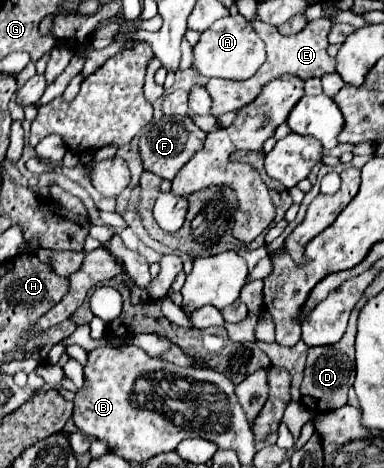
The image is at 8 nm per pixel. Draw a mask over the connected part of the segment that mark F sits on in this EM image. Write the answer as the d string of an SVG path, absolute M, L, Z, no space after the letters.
M163 116L157 124L151 124L151 128L143 130L139 134L139 156L143 162L143 170L163 178L163 180L173 180L173 176L187 164L187 160L193 158L193 154L203 146L205 136L201 136L201 128L197 128L193 122L189 122L187 116Z

